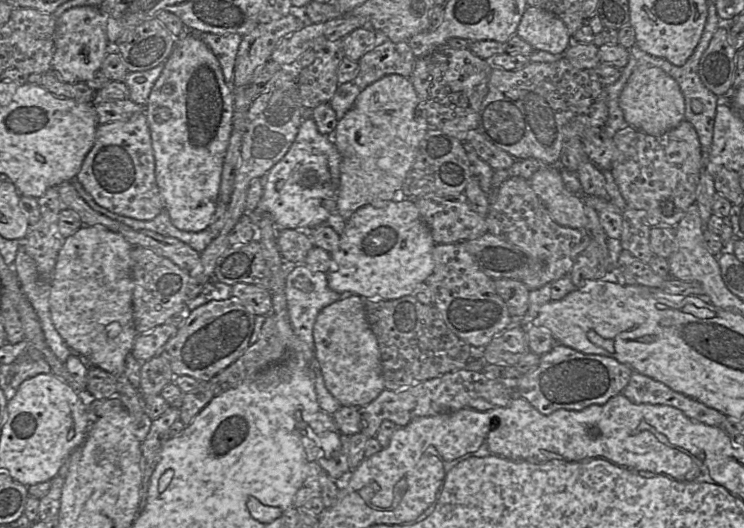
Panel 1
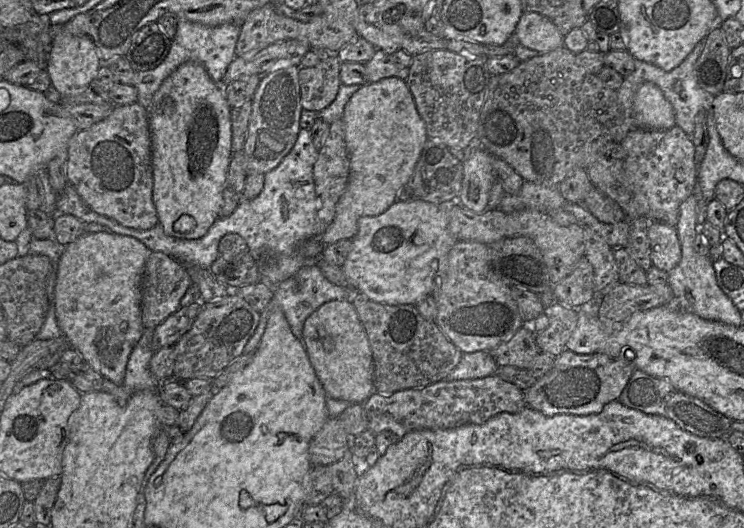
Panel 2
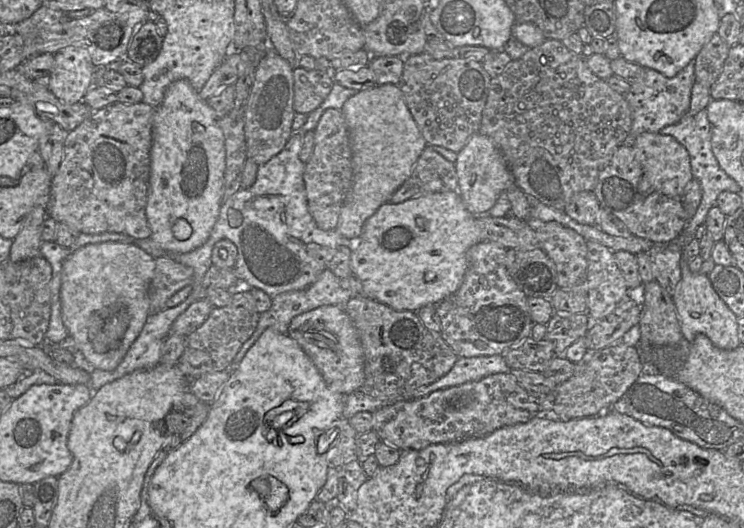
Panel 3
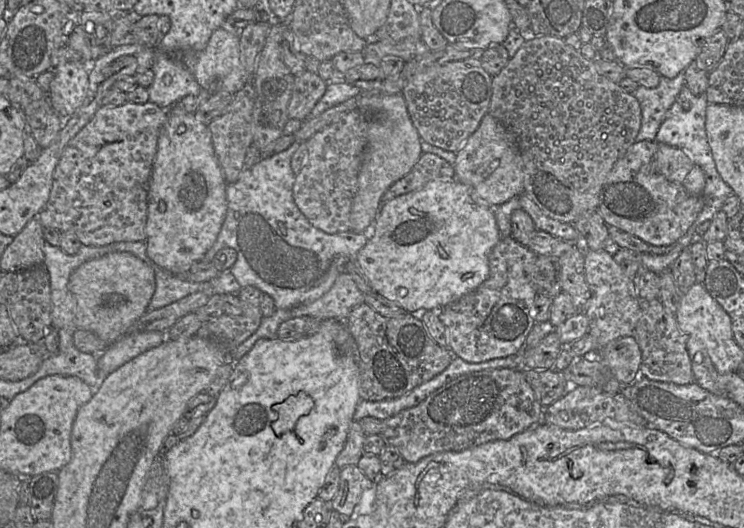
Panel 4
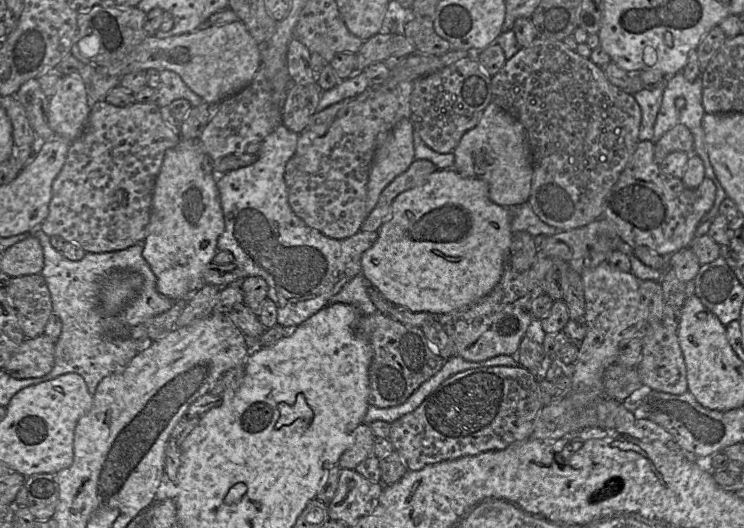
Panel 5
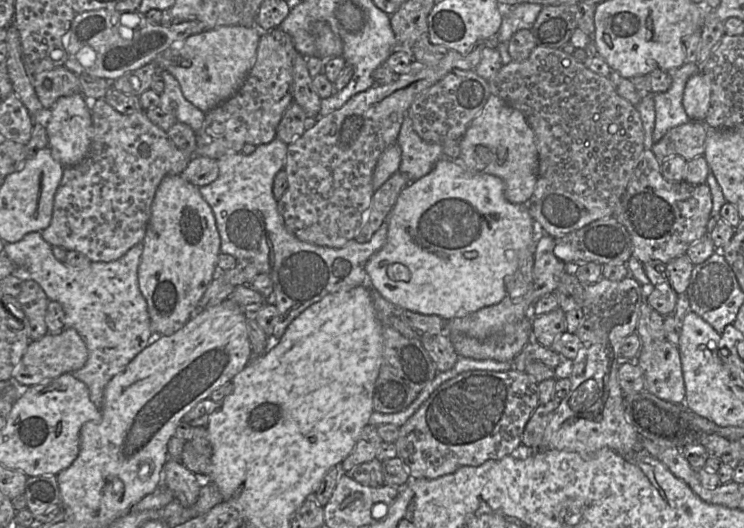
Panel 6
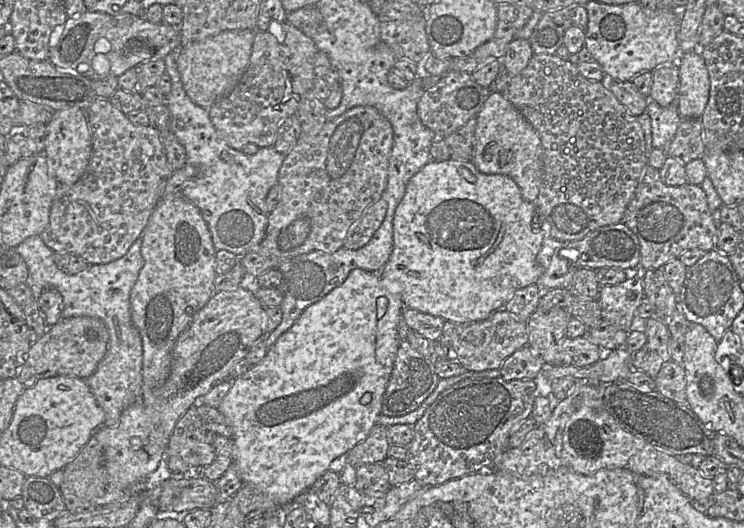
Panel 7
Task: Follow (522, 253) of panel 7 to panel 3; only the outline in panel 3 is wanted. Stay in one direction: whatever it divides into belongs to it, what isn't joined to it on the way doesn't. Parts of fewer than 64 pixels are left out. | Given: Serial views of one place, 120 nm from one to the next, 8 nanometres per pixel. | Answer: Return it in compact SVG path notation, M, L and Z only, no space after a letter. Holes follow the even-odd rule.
M455 191L431 193L424 196L411 198L397 204L387 202L381 205L377 212L367 219L364 224L362 231L362 242L355 251L352 251L351 268L353 271L353 276L357 277L361 281L368 299L386 304L395 310L417 312L426 305L437 305L459 289L467 269L467 251L470 247L479 242L481 242L481 230L478 226L477 216L473 215L467 209L460 194Z

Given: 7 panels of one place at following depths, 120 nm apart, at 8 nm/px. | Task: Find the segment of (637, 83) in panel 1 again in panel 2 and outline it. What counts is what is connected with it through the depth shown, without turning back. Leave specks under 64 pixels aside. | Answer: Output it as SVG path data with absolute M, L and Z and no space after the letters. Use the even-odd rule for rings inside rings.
M652 82L643 83L633 100L637 127L653 130L668 130L676 125L675 112L661 89Z

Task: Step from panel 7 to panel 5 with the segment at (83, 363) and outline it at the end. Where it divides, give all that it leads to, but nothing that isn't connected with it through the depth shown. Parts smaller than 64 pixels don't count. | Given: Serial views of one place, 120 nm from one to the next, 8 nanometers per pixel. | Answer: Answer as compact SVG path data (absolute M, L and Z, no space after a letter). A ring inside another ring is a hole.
M45 334L25 339L16 349L3 370L16 379L40 378L54 366L57 339Z

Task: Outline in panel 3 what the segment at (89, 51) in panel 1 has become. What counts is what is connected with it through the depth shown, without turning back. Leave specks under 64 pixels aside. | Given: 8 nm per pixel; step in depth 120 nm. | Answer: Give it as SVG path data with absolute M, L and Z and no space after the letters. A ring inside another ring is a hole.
M70 46L55 53L54 59L50 91L66 104L83 102L86 92L93 86L96 71L89 52Z

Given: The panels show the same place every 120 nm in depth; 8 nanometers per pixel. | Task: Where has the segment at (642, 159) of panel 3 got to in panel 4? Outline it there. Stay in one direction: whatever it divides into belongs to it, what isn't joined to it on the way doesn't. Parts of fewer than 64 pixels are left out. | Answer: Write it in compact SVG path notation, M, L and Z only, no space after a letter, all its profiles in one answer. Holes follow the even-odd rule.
M657 143L655 158L658 172L667 180L679 184L683 184L695 165L685 151L664 143Z

